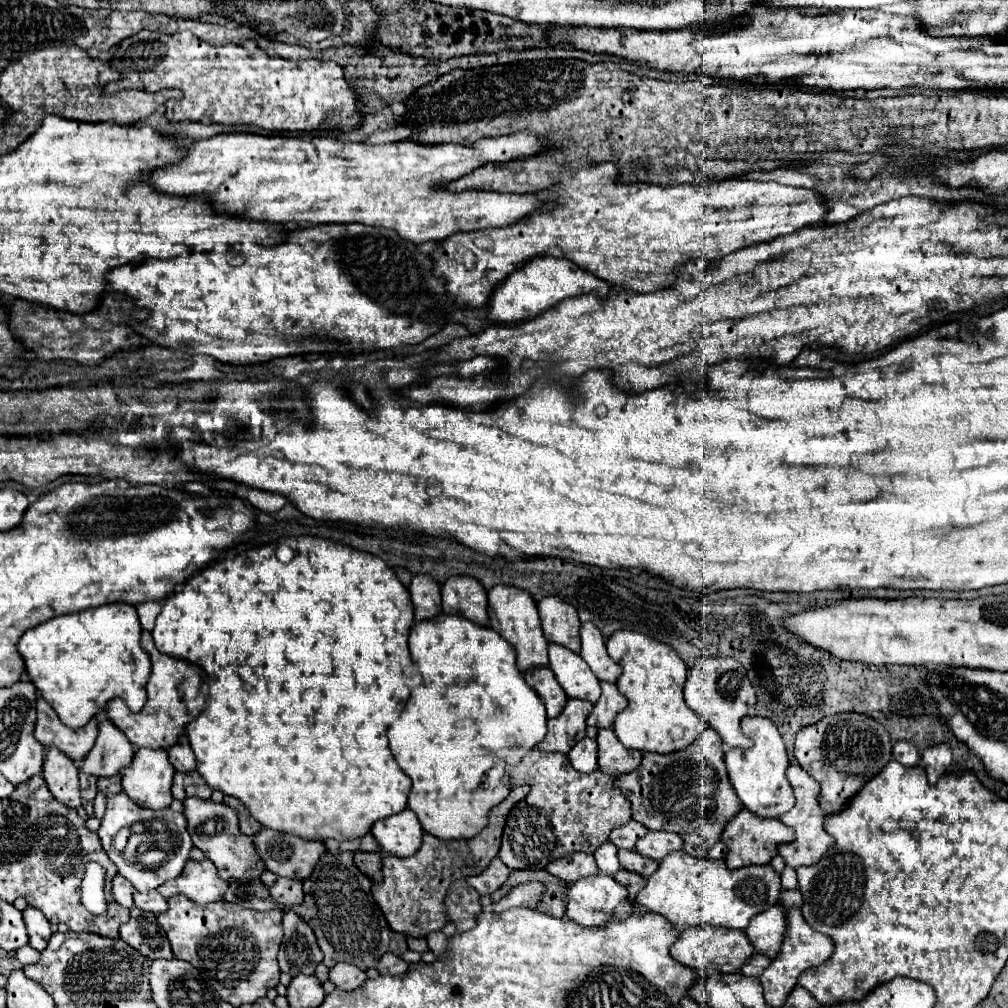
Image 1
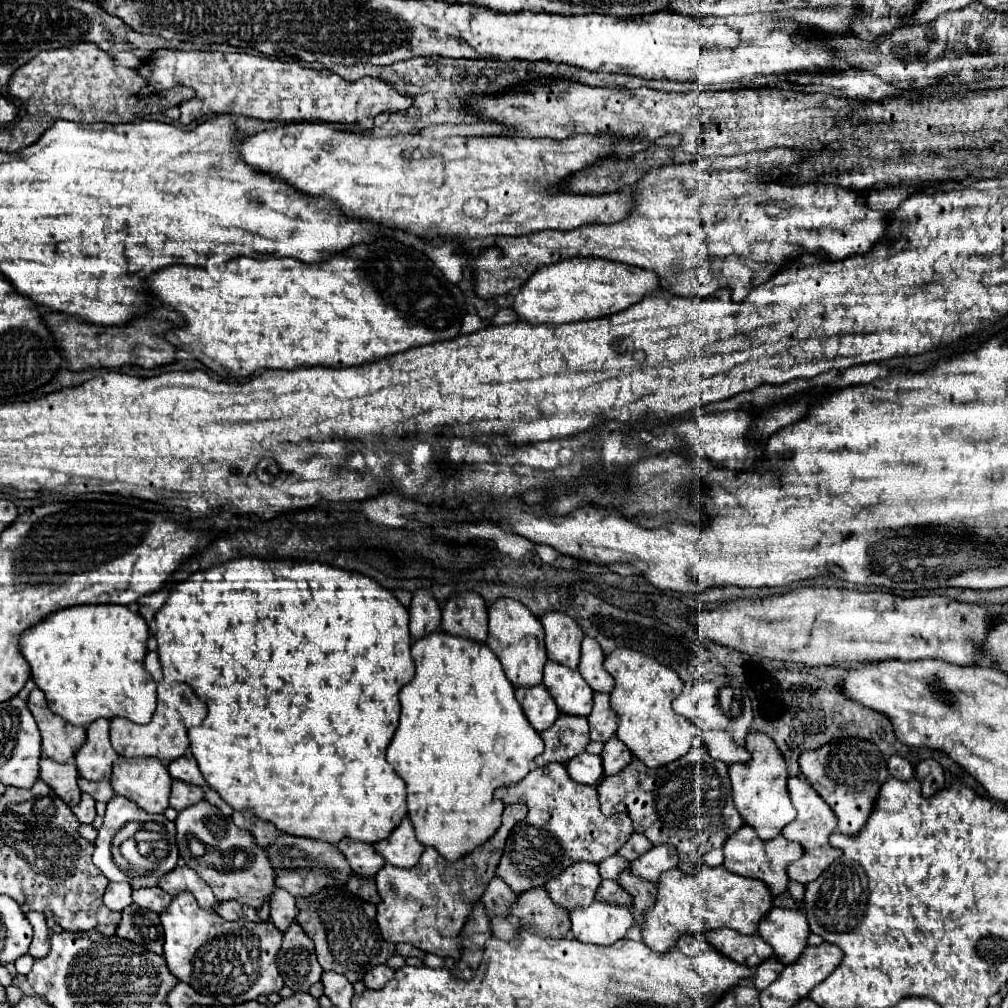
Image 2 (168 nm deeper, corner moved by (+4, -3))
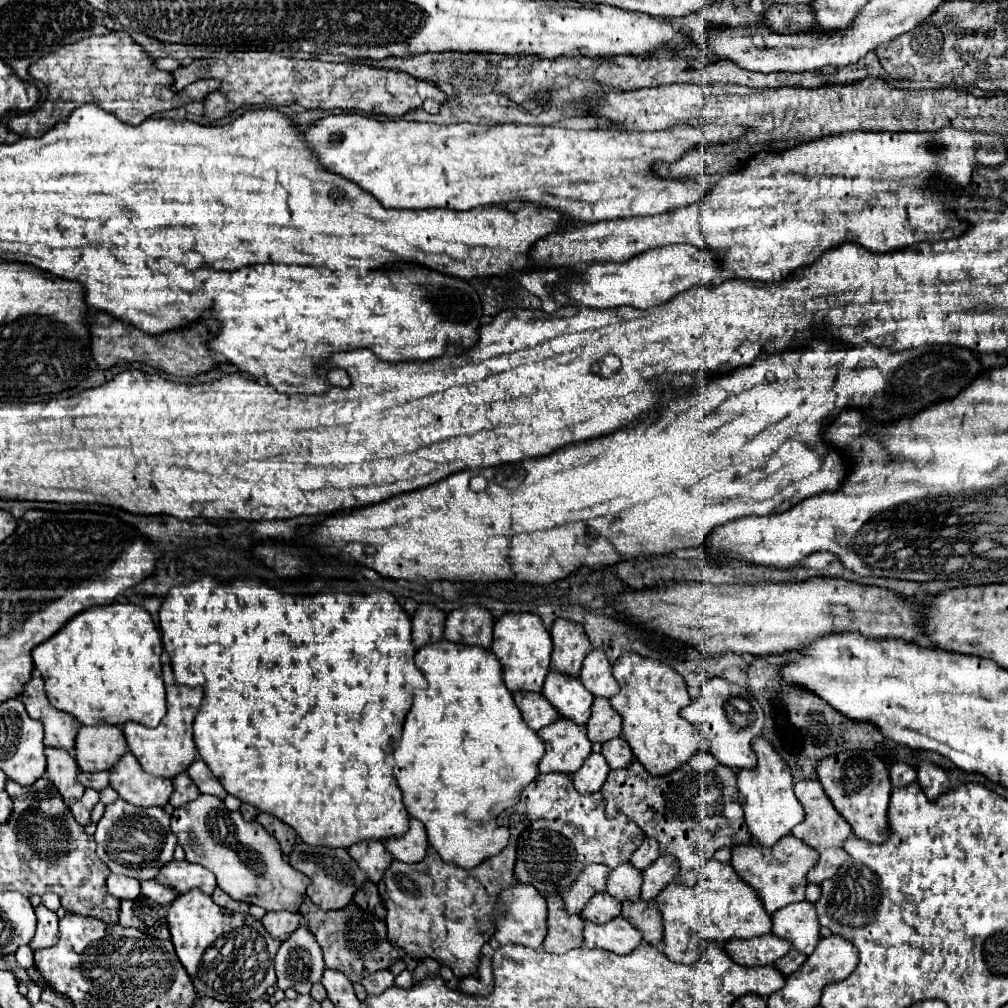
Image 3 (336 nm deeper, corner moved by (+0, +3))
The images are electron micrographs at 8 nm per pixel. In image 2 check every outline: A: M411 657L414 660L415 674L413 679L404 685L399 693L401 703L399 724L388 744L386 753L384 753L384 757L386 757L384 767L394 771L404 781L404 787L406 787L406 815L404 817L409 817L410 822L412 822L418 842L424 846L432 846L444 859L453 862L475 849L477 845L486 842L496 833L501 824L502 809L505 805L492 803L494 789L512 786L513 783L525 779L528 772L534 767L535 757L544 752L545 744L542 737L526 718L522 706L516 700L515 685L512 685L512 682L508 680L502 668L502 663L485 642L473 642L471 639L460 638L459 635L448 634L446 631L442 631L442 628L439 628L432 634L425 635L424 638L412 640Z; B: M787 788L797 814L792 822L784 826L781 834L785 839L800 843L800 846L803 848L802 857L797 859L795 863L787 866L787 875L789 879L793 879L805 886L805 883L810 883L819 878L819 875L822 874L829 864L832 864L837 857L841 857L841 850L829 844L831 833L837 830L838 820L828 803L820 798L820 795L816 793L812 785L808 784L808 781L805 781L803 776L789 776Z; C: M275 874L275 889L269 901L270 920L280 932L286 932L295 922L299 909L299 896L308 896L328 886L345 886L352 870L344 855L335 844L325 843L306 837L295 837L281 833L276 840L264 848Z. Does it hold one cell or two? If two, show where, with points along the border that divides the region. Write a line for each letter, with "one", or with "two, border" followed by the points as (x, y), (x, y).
A: one
B: one
C: two, border (275, 886), (281, 886), (297, 899)

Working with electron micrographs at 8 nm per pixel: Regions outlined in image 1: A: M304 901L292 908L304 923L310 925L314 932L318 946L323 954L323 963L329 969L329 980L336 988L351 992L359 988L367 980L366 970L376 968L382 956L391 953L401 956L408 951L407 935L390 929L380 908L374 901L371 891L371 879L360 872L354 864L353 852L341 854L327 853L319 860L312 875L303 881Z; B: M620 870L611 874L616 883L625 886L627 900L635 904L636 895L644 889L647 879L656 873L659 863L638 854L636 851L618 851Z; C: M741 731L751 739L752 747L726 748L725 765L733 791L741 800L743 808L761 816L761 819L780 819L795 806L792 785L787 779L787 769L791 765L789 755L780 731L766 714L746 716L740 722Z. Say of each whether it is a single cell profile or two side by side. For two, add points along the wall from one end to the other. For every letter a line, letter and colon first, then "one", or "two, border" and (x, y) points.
A: two, border (328, 968), (338, 962), (346, 962), (352, 963), (365, 971)
B: two, border (620, 869), (627, 869), (647, 878)
C: one

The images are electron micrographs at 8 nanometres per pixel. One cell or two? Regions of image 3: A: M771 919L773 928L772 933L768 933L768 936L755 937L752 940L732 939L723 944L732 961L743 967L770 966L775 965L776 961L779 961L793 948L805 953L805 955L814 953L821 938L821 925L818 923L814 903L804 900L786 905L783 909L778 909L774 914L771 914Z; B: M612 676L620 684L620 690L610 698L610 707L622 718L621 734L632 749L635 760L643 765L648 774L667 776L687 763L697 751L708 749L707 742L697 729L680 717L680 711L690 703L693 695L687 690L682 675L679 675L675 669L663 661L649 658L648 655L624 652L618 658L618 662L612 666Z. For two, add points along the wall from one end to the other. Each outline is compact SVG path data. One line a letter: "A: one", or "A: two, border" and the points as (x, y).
A: two, border (772, 934), (784, 938), (793, 947)
B: one

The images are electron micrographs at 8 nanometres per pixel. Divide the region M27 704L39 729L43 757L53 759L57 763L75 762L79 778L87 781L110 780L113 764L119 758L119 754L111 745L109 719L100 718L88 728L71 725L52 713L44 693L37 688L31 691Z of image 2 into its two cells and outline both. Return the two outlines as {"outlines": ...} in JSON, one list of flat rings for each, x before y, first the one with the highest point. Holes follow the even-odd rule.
{"outlines":[[[41,689,31,691,27,704,39,729,43,757,57,763,75,762,76,751,85,743,86,728,71,725,52,713]],[[100,718,86,728,85,743,76,751,79,778,87,781,110,780,119,754,111,745,110,720]]]}

